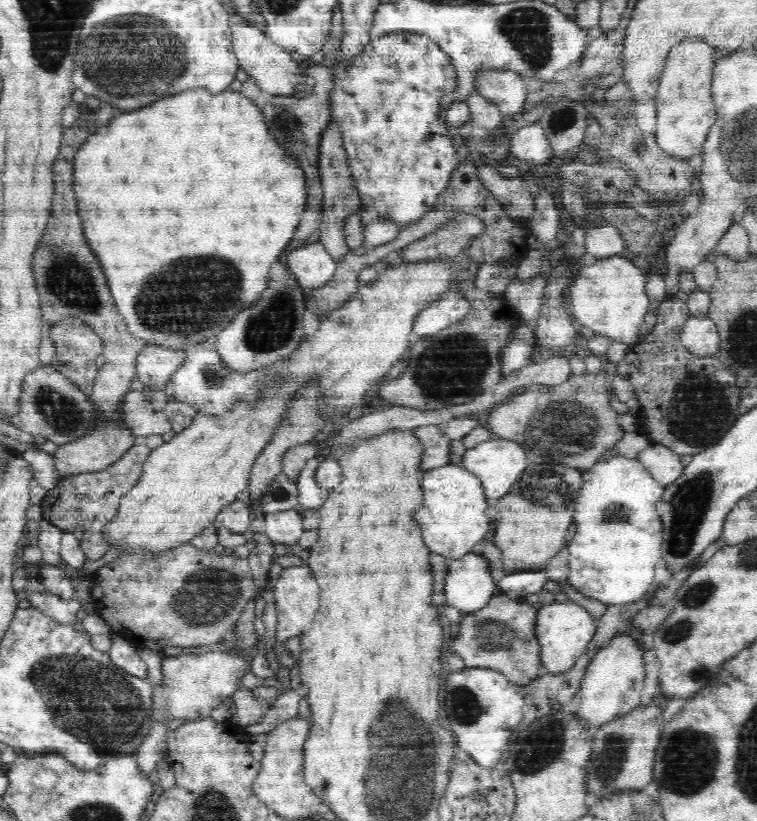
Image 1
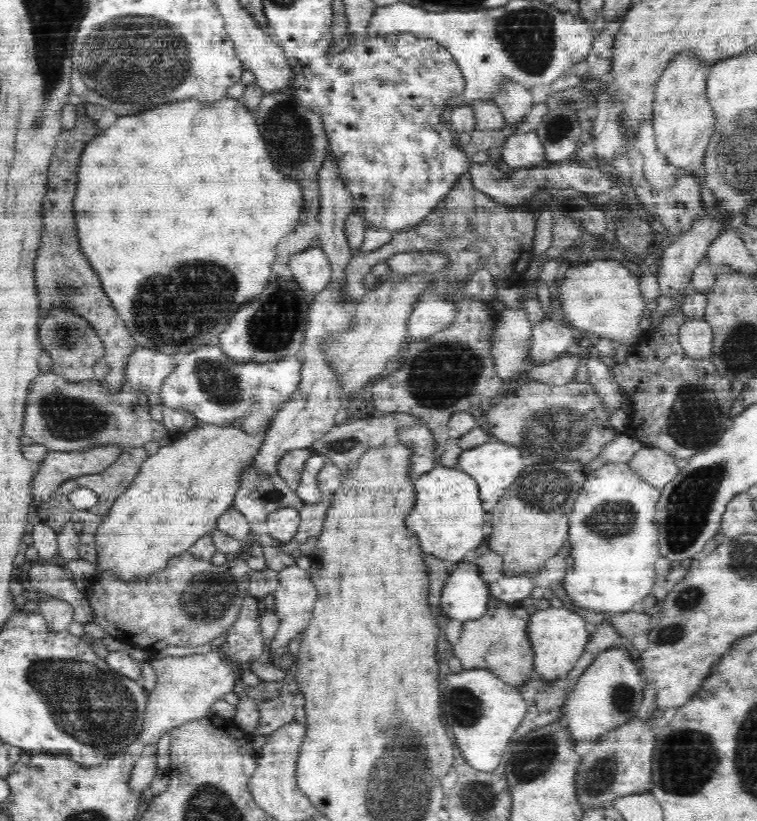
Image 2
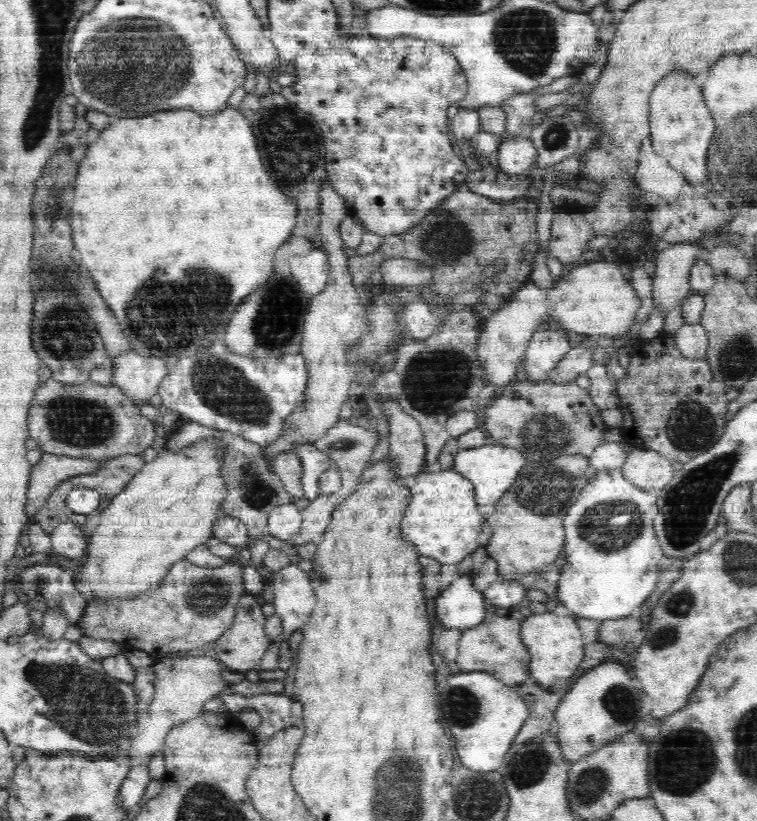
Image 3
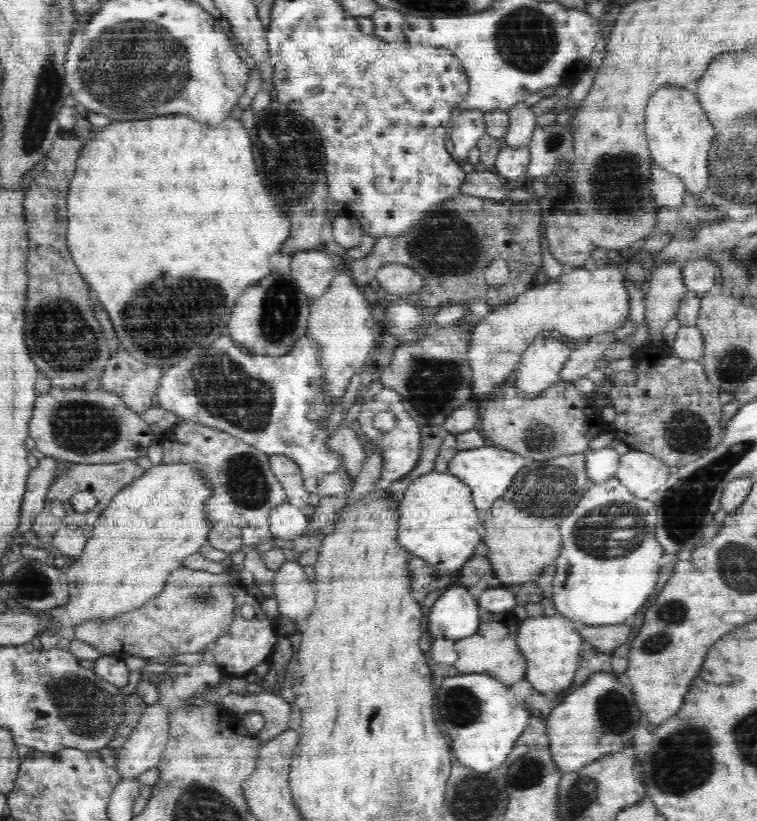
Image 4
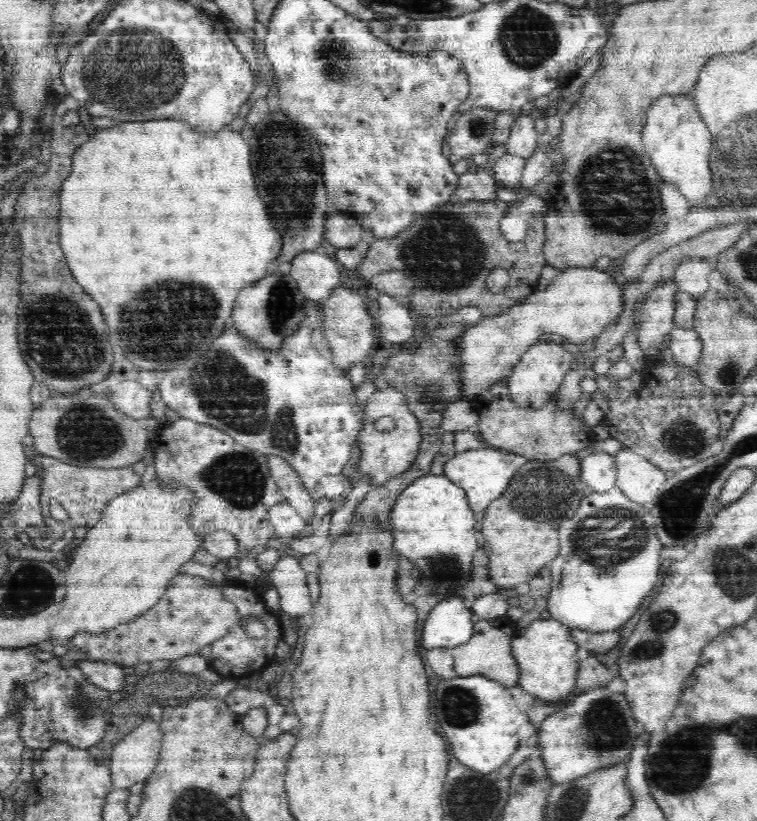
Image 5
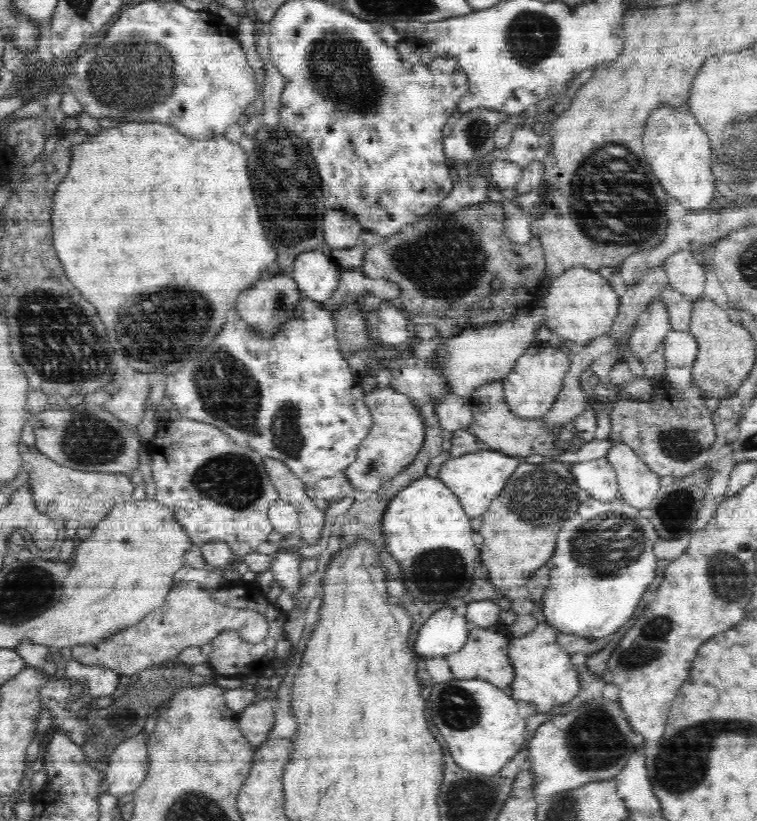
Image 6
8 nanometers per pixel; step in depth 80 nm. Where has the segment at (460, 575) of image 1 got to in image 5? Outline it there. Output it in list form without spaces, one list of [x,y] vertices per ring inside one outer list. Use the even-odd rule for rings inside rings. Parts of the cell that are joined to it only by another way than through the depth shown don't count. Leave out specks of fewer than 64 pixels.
[[[450,593],[434,606],[426,618],[421,649],[426,652],[463,646],[474,634],[475,621],[469,601],[457,593]]]

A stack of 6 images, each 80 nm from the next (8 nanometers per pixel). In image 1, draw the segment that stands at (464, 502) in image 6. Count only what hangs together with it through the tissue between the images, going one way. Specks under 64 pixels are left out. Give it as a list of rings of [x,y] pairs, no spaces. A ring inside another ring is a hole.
[[[494,437],[492,440],[477,444],[467,449],[461,465],[472,471],[482,482],[486,498],[502,498],[512,490],[518,478],[524,476],[530,462],[527,460],[527,451],[521,443],[514,439]]]

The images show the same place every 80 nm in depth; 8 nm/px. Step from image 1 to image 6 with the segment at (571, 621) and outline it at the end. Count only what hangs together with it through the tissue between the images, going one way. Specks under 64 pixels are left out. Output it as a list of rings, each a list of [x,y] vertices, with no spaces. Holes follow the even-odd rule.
[[[537,624],[532,633],[523,638],[512,639],[509,642],[507,656],[515,670],[511,697],[516,701],[530,702],[536,706],[536,712],[556,715],[566,702],[570,702],[579,691],[578,669],[571,662],[571,656],[559,644],[560,631],[552,624]]]

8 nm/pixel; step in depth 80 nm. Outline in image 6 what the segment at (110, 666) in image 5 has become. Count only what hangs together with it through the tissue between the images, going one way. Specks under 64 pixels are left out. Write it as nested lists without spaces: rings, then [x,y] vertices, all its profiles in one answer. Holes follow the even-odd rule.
[[[72,659],[67,662],[64,678],[82,681],[92,696],[111,696],[120,684],[120,675],[106,666],[86,666]]]

